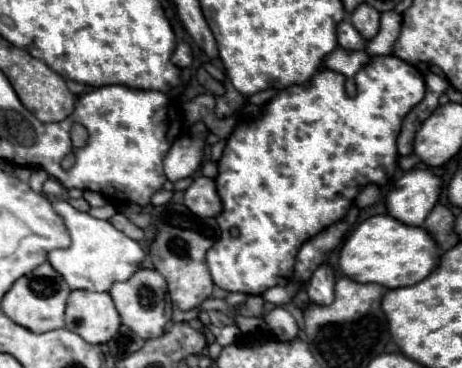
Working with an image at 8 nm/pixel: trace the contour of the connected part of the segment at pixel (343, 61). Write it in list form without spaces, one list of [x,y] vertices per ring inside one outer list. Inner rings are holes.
[[[335,48],[327,58],[325,58],[325,66],[329,70],[335,70],[335,72],[341,72],[345,74],[346,78],[346,90],[349,96],[355,96],[356,86],[354,83],[354,75],[357,74],[357,70],[361,70],[361,66],[365,66],[367,62],[371,60],[371,56],[361,50],[361,52],[355,52],[355,50],[345,50],[345,48]]]

